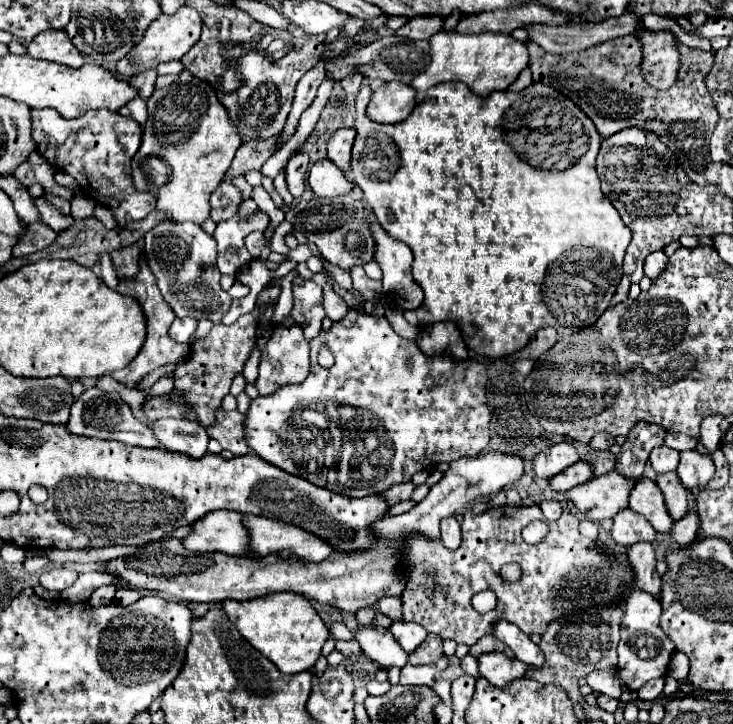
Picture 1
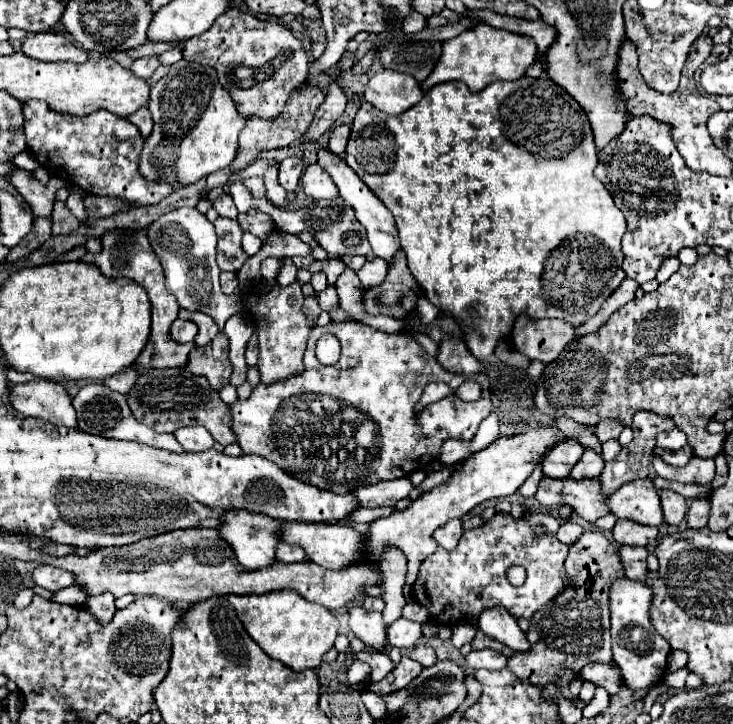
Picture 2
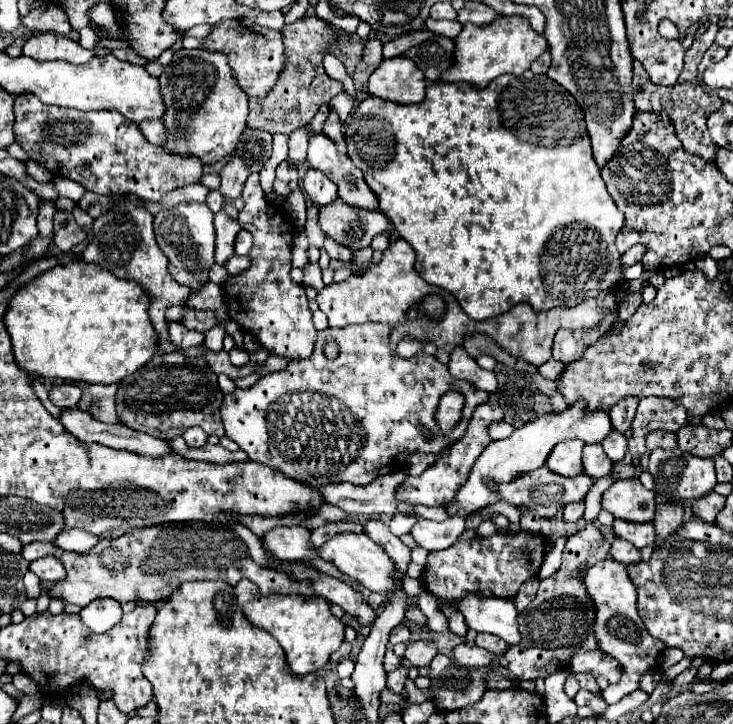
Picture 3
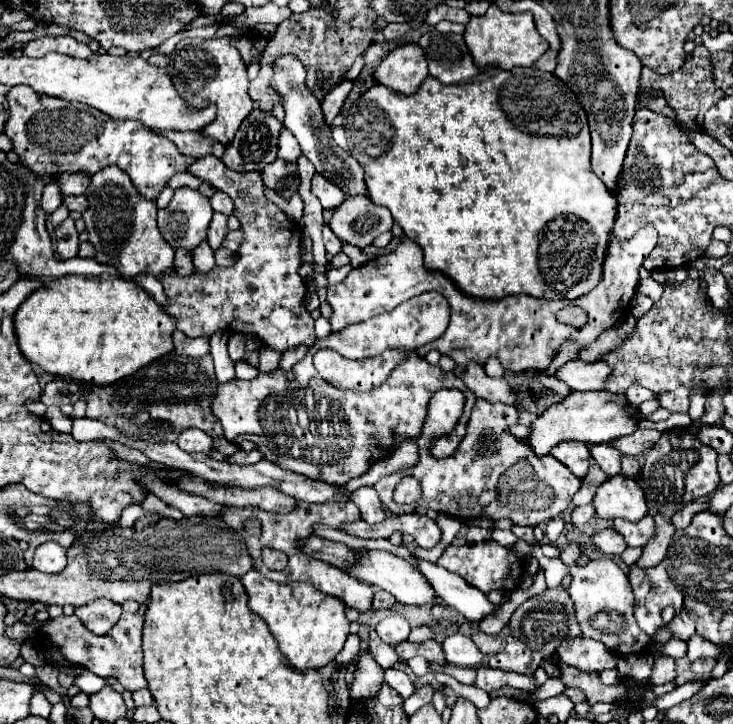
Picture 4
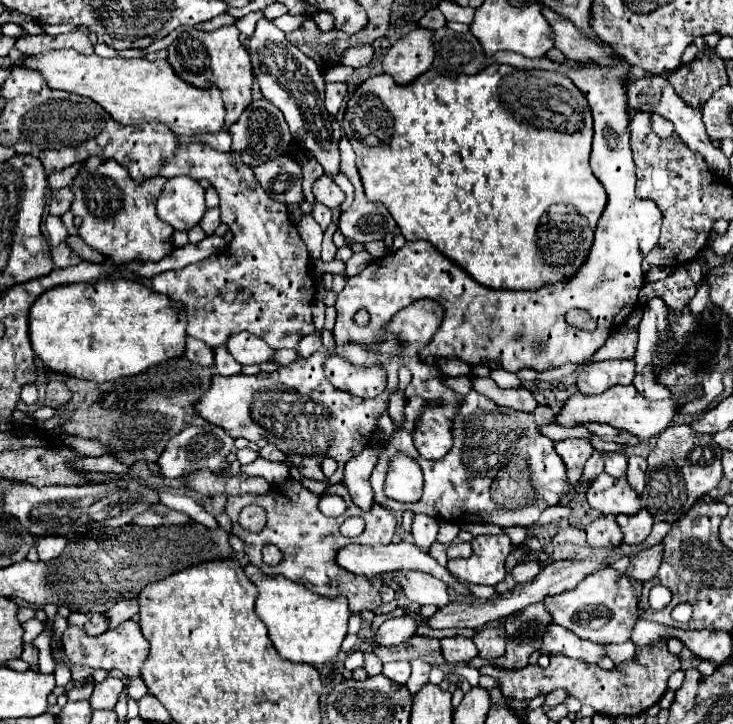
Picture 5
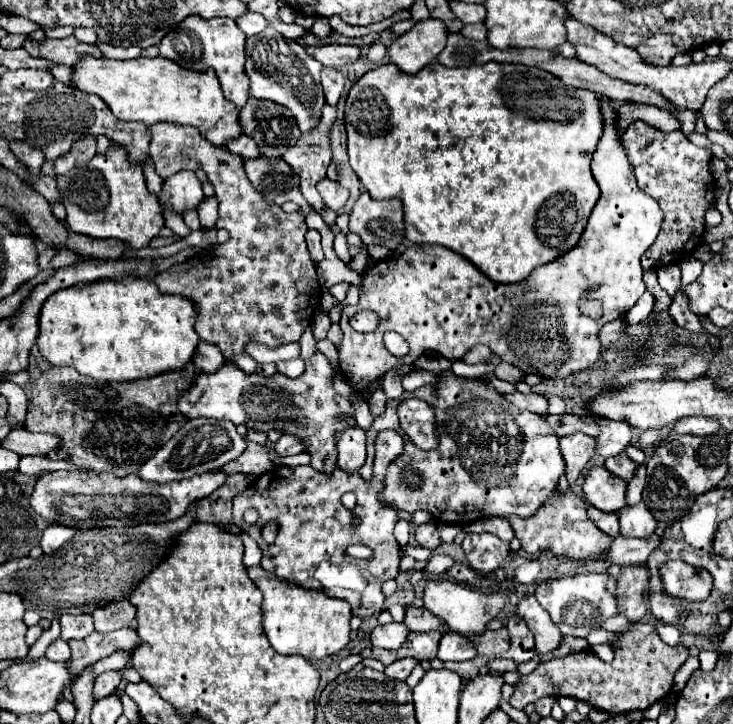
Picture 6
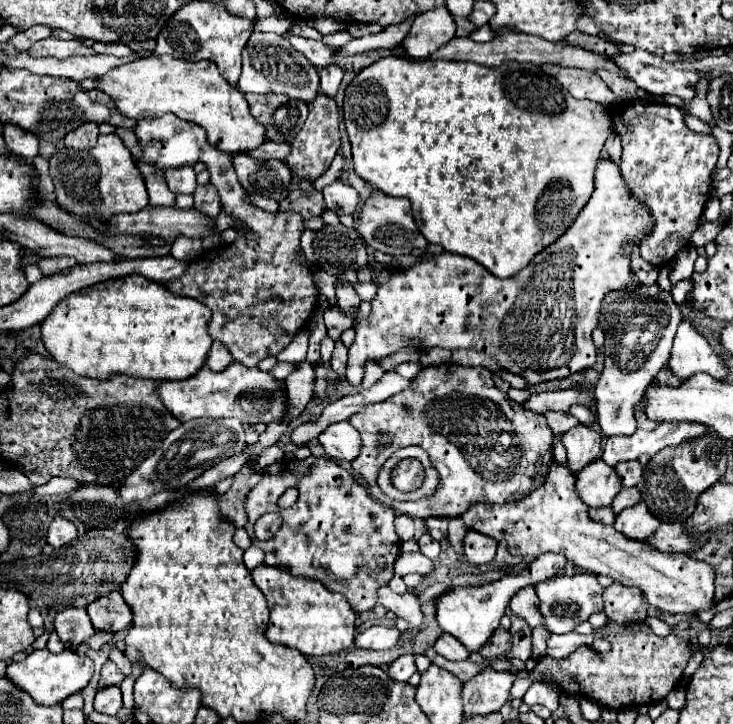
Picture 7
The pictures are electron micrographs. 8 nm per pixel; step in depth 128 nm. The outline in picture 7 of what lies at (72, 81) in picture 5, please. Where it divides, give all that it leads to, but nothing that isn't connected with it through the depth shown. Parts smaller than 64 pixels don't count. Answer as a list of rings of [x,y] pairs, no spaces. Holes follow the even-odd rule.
[[[152,54],[118,66],[96,78],[96,82],[96,90],[108,94],[122,116],[128,116],[132,120],[152,120],[172,112],[182,120],[202,126],[208,134],[210,146],[222,152],[238,154],[266,142],[264,128],[260,128],[260,124],[252,120],[244,94],[238,88],[232,88],[220,76],[218,68],[212,66],[212,62],[208,60],[186,62],[170,56]]]

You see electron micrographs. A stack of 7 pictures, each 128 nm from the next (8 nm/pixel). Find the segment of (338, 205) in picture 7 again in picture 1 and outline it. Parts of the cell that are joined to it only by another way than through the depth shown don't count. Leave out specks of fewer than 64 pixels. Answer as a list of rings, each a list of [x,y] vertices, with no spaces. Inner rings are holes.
[[[328,158],[312,164],[308,174],[308,184],[312,192],[320,198],[342,196],[354,188],[354,182],[348,182],[344,172],[340,172],[340,168],[336,168],[336,164],[332,164]]]

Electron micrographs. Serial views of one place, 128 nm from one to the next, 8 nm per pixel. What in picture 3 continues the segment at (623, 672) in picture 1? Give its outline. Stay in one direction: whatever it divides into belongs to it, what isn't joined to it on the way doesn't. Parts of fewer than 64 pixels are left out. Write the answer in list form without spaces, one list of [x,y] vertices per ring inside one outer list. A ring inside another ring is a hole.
[[[614,560],[598,562],[596,566],[586,570],[584,584],[588,588],[590,600],[594,600],[594,606],[596,606],[594,636],[600,644],[600,650],[614,656],[620,662],[620,666],[626,670],[622,674],[620,684],[610,686],[602,692],[602,696],[608,704],[616,704],[618,700],[622,700],[624,696],[628,696],[640,688],[638,686],[640,678],[646,672],[656,668],[658,656],[662,654],[666,644],[662,640],[650,636],[650,632],[644,628],[644,622],[640,620],[640,614],[636,610],[636,588],[634,588],[632,580],[628,578],[628,572],[622,564],[616,564]]]

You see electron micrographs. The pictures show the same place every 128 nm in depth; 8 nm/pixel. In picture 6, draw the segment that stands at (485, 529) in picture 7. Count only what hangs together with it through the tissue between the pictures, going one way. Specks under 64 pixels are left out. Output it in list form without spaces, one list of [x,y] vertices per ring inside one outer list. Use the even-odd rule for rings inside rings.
[[[554,492],[544,508],[540,512],[536,512],[536,516],[528,518],[528,520],[512,520],[510,524],[516,532],[516,538],[520,538],[522,542],[522,550],[528,554],[540,554],[540,552],[554,552],[558,556],[566,556],[570,560],[590,560],[592,556],[598,556],[604,548],[608,548],[608,544],[614,540],[612,536],[604,536],[604,532],[600,532],[592,520],[586,516],[586,502],[572,494],[566,492],[564,496],[560,496],[558,492]],[[670,560],[660,568],[664,588],[670,596],[686,600],[704,600],[712,590],[712,576],[702,568],[692,568],[680,560]]]

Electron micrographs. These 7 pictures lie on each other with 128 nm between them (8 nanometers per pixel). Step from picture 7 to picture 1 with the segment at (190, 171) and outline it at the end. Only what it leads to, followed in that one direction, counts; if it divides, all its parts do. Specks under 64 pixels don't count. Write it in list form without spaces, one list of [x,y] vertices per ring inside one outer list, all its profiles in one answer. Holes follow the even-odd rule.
[[[160,222],[144,236],[144,252],[164,300],[178,318],[208,318],[214,324],[220,324],[220,318],[232,304],[232,298],[220,288],[220,270],[216,268],[216,240],[212,236],[208,236],[196,224]]]

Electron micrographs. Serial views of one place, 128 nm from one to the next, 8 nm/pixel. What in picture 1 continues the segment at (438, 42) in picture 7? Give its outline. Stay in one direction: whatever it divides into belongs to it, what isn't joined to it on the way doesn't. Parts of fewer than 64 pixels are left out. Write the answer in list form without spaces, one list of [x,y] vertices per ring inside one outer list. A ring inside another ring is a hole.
[[[382,84],[372,92],[366,116],[378,124],[398,124],[408,118],[416,106],[416,92],[406,84]]]

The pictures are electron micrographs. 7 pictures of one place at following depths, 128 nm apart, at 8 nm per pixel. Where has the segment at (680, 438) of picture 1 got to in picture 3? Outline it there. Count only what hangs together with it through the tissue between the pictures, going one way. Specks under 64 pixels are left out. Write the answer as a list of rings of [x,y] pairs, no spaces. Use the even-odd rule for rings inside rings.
[[[666,430],[650,432],[648,440],[646,440],[646,446],[648,446],[648,450],[654,450],[654,448],[674,448],[676,446],[676,434],[674,432],[666,432]]]

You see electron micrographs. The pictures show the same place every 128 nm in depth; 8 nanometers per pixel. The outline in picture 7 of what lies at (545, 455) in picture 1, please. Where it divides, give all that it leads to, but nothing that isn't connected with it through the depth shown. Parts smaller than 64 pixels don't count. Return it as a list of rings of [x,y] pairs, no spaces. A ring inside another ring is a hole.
[[[584,424],[568,430],[562,436],[562,444],[568,452],[568,468],[574,474],[578,474],[586,464],[600,458],[600,440],[600,434]]]

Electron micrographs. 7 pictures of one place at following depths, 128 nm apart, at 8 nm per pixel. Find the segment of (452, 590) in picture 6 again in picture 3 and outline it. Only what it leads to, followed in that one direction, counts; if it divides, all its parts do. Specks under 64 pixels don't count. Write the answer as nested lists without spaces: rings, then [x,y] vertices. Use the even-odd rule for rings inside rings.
[[[338,532],[338,534],[334,534],[326,544],[322,544],[318,548],[318,556],[326,562],[332,562],[340,572],[358,580],[370,592],[388,594],[388,592],[396,590],[396,582],[390,578],[392,560],[388,560],[388,554],[378,544],[374,544],[364,532],[360,532],[360,534]],[[404,576],[404,580],[402,580],[402,584],[400,584],[400,586],[404,588],[404,592],[406,592],[408,596],[420,596],[420,594],[424,592],[422,582],[418,582],[418,580],[410,578],[410,576]]]

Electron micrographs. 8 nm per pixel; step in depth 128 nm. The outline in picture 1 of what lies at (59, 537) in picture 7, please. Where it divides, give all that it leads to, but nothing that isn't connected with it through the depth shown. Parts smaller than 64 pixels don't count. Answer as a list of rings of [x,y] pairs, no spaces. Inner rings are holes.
[[[58,568],[58,570],[50,570],[50,572],[40,574],[40,584],[50,592],[62,592],[68,586],[72,586],[76,582],[76,578],[78,578],[78,572]]]

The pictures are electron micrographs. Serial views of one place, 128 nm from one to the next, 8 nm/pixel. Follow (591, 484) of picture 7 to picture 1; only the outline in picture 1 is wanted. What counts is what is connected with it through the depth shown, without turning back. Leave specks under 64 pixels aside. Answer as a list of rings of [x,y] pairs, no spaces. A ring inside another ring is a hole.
[[[640,478],[630,496],[630,510],[642,514],[656,532],[668,532],[674,524],[672,516],[666,510],[664,496],[654,480]]]

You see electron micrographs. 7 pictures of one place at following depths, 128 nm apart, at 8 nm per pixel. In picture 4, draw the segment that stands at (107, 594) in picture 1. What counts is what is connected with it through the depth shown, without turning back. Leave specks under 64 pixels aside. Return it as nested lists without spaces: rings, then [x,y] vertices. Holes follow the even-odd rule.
[[[96,598],[80,608],[76,608],[74,612],[80,622],[94,634],[106,634],[120,618],[122,614],[122,608],[120,604],[112,602],[112,600],[106,600],[106,598]]]

